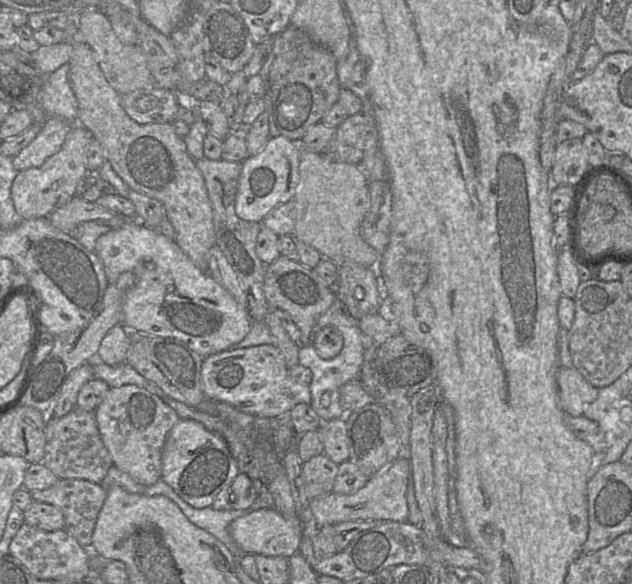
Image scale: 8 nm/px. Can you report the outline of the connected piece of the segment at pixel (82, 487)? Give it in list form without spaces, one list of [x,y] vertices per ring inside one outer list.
[[[59,479],[53,486],[47,489],[29,492],[34,501],[58,507],[65,518],[64,529],[82,546],[88,549],[91,548],[93,530],[107,496],[107,490],[101,484],[84,479]]]

